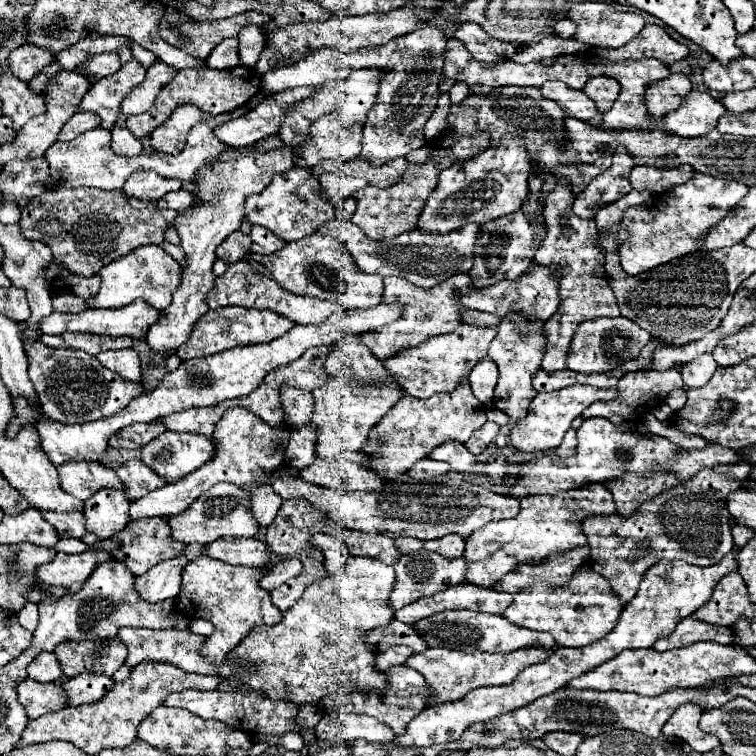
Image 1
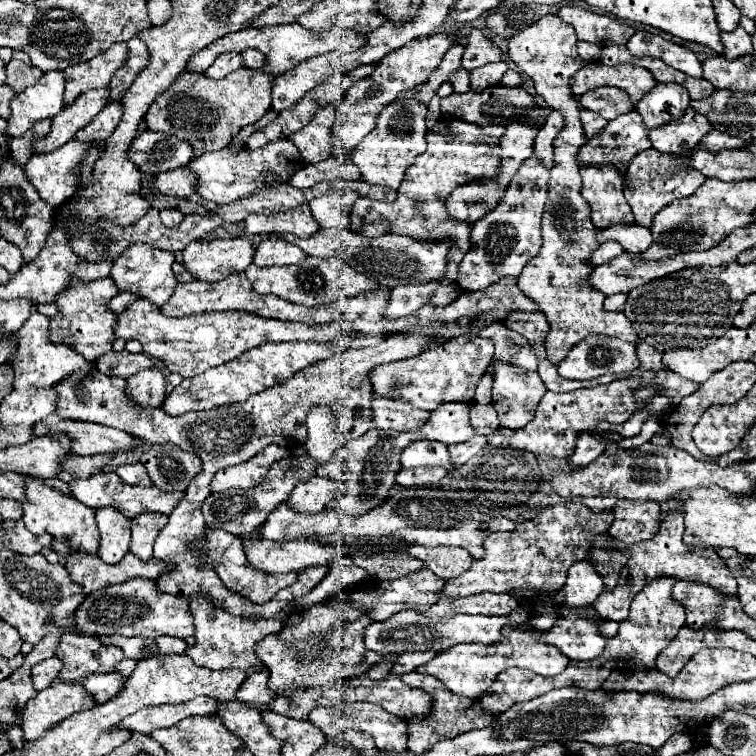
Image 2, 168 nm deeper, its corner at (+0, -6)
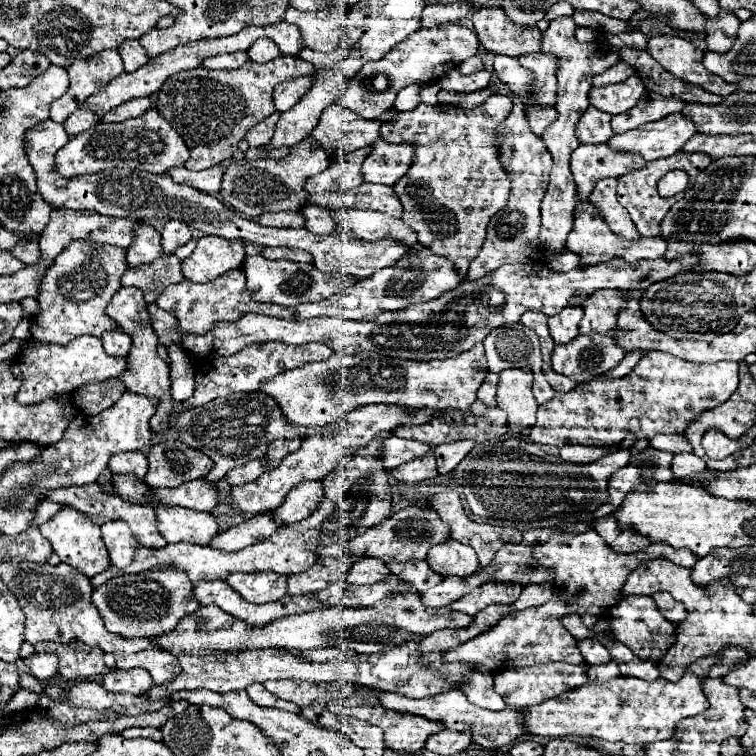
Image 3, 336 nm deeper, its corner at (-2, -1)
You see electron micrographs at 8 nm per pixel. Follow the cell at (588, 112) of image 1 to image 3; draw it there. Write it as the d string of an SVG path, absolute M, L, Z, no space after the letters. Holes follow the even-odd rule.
M589 106L577 122L575 136L579 138L581 144L605 144L613 136L609 122L611 114L605 114L603 110Z

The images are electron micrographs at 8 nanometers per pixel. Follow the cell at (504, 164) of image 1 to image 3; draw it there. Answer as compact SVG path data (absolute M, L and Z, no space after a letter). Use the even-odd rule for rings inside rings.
M535 52L535 54L525 54L521 58L517 58L521 62L521 66L525 66L527 70L533 70L535 74L535 82L533 82L533 100L541 102L541 104L555 104L555 96L557 96L557 58L553 54L545 54L545 52Z

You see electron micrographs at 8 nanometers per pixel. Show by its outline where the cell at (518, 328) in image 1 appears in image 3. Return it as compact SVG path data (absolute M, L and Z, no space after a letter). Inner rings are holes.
M525 368L503 370L499 374L497 386L497 406L503 408L509 416L507 426L513 434L519 434L523 428L535 426L537 402L531 392L533 372Z

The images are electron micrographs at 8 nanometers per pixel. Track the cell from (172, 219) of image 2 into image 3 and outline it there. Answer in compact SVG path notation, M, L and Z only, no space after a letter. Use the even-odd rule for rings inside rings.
M169 220L161 232L161 246L165 254L173 254L179 246L187 244L191 240L191 230L185 226L185 222Z

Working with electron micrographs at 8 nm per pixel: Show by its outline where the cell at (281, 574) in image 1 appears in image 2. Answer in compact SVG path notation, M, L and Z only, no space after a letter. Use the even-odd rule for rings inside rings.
M205 529L205 537L207 537L207 543L209 545L201 547L201 557L215 567L219 579L223 581L223 585L227 589L241 593L243 597L247 597L253 603L267 603L267 601L271 601L271 597L279 589L295 583L295 579L297 579L297 573L293 573L293 571L291 573L279 573L279 575L263 575L263 573L251 569L247 565L245 553L241 549L241 539L235 537L235 535L231 535L231 533L227 533L227 531L211 531L211 529Z

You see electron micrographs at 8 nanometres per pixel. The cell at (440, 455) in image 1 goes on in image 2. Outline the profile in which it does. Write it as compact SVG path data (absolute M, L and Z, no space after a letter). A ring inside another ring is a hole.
M427 441L411 443L411 447L407 447L401 455L401 465L403 467L443 467L447 471L455 469L445 443L427 443Z

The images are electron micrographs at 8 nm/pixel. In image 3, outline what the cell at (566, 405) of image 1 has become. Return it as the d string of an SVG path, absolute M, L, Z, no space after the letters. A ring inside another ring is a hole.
M647 352L633 370L619 380L591 380L575 386L565 394L554 397L539 406L537 422L531 428L529 438L537 444L565 446L565 444L581 444L581 446L611 446L619 444L633 434L635 440L647 438L651 440L655 434L685 434L691 422L699 418L701 412L713 410L719 404L727 402L731 394L739 386L739 364L725 360L717 364L695 364L689 360L681 360L677 356L665 352Z

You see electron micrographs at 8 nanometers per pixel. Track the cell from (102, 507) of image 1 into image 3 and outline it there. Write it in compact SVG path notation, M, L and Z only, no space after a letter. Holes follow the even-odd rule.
M107 522L101 526L101 534L111 556L111 564L117 568L129 566L133 562L135 550L139 548L129 526L125 526L125 522Z

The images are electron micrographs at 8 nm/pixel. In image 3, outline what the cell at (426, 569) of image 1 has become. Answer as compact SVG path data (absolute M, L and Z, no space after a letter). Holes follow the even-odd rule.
M389 576L387 578L387 588L383 584L373 584L373 586L357 586L351 582L335 582L325 590L317 590L317 600L327 606L339 606L339 608L357 608L357 606L371 606L377 600L391 596L391 588L401 584L401 578Z

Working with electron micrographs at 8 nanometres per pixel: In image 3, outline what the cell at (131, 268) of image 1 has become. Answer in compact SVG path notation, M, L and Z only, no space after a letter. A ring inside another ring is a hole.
M139 222L137 230L135 230L133 244L127 250L129 266L139 266L143 262L153 262L161 254L163 254L163 250L161 250L161 234L153 226L149 226L145 222Z

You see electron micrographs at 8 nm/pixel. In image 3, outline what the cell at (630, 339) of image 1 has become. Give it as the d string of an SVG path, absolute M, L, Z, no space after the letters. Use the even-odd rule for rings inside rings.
M577 334L571 342L555 346L551 368L553 372L563 374L573 382L587 382L619 366L623 358L625 352L619 346L613 346L611 336Z

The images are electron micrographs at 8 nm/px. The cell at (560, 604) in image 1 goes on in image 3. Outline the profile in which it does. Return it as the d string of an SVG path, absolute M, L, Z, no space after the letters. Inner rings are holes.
M581 640L579 644L581 654L585 656L587 664L607 664L611 662L611 654L607 652L607 648L595 640Z

